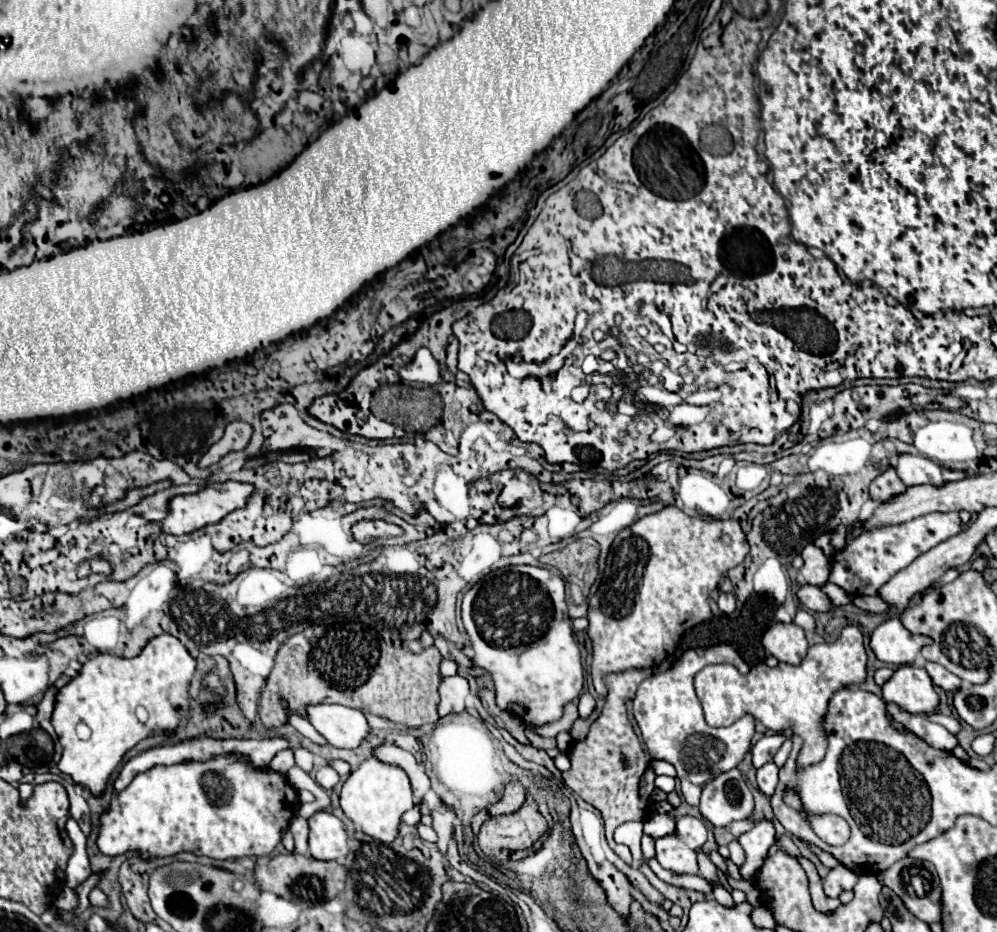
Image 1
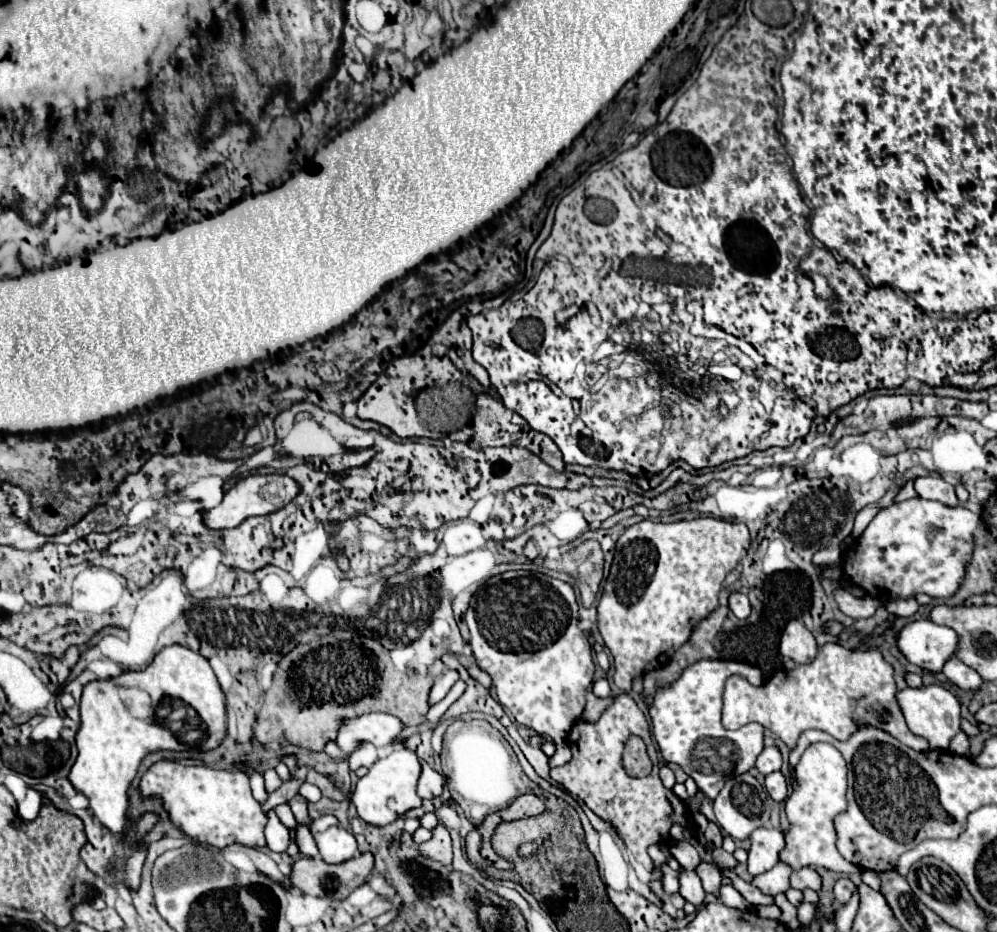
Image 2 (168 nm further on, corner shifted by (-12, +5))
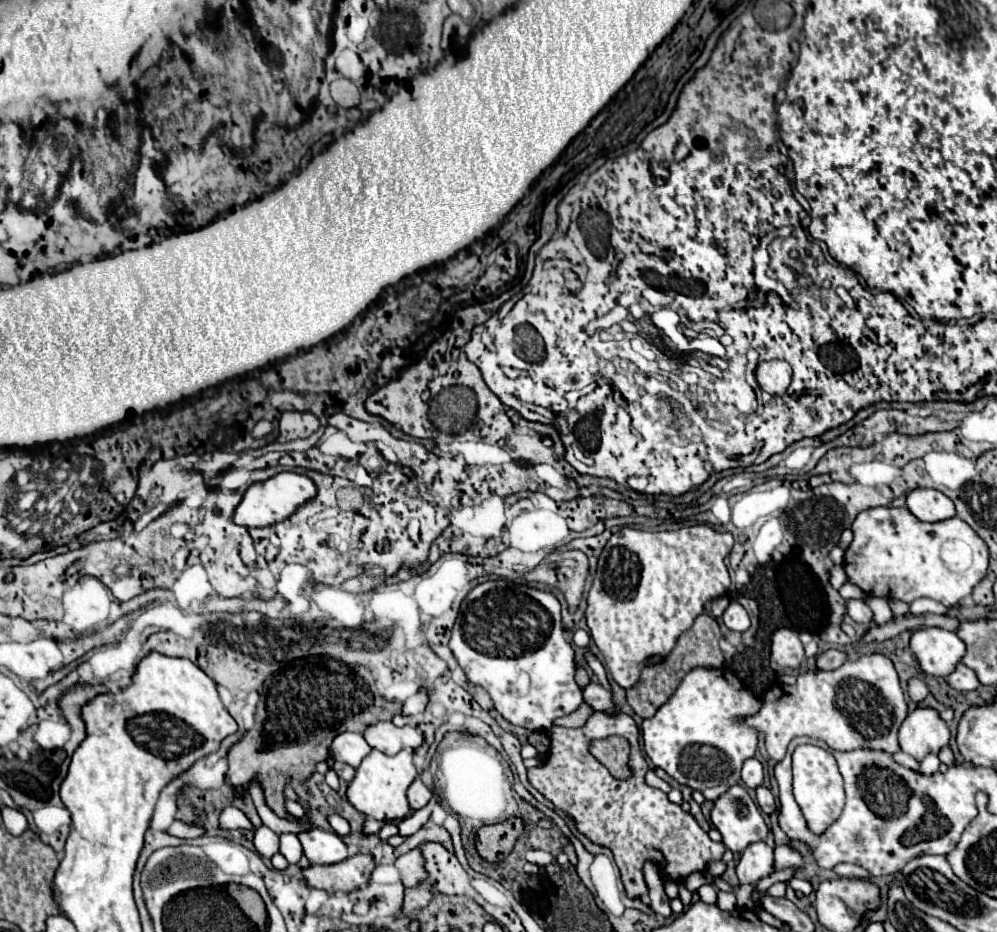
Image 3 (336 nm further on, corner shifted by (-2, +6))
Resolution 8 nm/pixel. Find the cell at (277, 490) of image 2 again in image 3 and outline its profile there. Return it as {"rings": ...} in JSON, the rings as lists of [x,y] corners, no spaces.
{"rings":[[[282,472],[264,482],[254,482],[242,496],[240,504],[234,510],[234,522],[240,526],[270,526],[288,518],[300,504],[316,496],[316,486],[310,478],[296,472]]]}

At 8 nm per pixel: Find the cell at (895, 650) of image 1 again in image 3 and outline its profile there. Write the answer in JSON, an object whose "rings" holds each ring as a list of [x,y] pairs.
{"rings":[[[918,628],[910,636],[910,650],[916,656],[920,670],[928,676],[948,676],[962,660],[966,646],[950,630]]]}

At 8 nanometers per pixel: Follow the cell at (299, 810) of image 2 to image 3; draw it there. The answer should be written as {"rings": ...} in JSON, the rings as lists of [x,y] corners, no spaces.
{"rings":[[[316,826],[298,832],[298,840],[304,846],[304,856],[310,864],[336,864],[348,858],[348,848],[336,832],[326,832]]]}

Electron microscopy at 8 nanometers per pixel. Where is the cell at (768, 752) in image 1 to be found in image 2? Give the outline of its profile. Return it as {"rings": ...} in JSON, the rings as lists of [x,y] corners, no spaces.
{"rings":[[[766,747],[760,755],[758,755],[758,761],[756,761],[756,769],[762,773],[762,775],[770,775],[774,771],[778,771],[782,765],[782,755],[776,747]]]}

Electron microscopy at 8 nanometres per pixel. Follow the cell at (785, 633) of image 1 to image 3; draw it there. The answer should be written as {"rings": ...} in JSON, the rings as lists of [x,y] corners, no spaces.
{"rings":[[[778,628],[772,636],[772,658],[782,668],[798,668],[804,660],[804,646],[796,630]]]}

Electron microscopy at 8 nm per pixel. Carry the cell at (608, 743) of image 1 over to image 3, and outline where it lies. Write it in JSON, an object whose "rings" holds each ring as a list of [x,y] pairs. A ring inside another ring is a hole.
{"rings":[[[616,710],[614,714],[594,712],[580,728],[552,726],[550,750],[544,768],[528,770],[530,784],[548,800],[552,800],[556,808],[574,816],[576,826],[582,834],[586,834],[592,842],[612,850],[622,874],[622,882],[626,886],[626,894],[630,898],[646,892],[642,878],[642,864],[646,860],[658,862],[658,866],[662,868],[670,864],[670,880],[682,880],[692,872],[706,870],[708,862],[720,860],[726,850],[722,842],[712,842],[708,838],[708,834],[698,826],[692,814],[670,802],[662,790],[650,788],[644,782],[648,764],[640,752],[638,736],[638,726],[628,714],[620,710]],[[614,734],[628,738],[632,748],[632,776],[624,782],[612,778],[608,770],[590,754],[590,742]]]}

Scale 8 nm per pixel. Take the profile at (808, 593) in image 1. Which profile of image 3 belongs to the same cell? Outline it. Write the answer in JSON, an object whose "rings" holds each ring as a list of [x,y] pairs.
{"rings":[[[848,600],[846,602],[846,614],[862,624],[870,624],[872,622],[872,610],[866,606],[864,600]]]}

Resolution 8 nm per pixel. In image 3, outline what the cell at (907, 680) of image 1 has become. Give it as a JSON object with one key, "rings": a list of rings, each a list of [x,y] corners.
{"rings":[[[918,706],[912,710],[898,732],[898,740],[904,752],[922,760],[930,752],[938,752],[950,740],[950,728],[940,718],[940,712],[934,708]]]}

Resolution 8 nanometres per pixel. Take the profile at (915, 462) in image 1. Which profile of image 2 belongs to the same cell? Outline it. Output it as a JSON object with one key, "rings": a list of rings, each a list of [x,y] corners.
{"rings":[[[918,477],[914,481],[916,493],[922,499],[930,499],[930,501],[940,501],[948,507],[956,507],[958,505],[958,497],[954,493],[954,487],[950,483],[946,483],[942,477]]]}

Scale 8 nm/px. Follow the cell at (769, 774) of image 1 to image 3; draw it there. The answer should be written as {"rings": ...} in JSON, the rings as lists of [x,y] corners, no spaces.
{"rings":[[[758,786],[758,788],[756,788],[756,802],[758,802],[758,806],[760,806],[766,814],[772,814],[772,812],[776,810],[774,794],[772,794],[766,786]]]}

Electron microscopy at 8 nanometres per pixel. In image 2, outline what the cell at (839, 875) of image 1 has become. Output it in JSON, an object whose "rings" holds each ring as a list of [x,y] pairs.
{"rings":[[[840,877],[836,881],[836,885],[834,885],[834,897],[836,897],[836,901],[840,905],[846,905],[850,901],[850,897],[852,897],[854,891],[856,891],[856,885],[848,877]]]}

